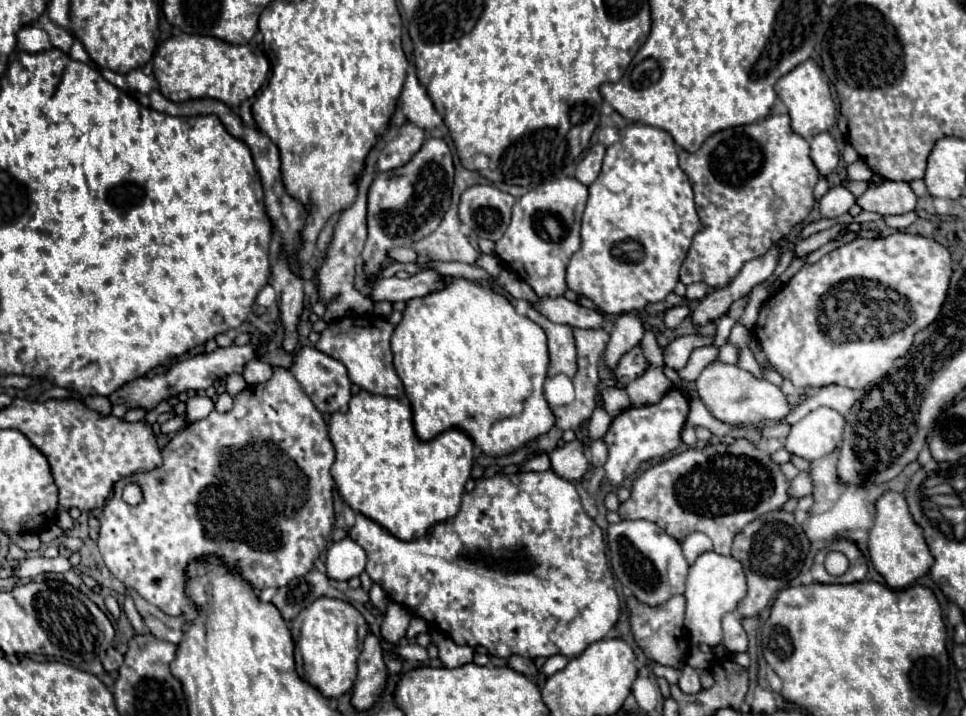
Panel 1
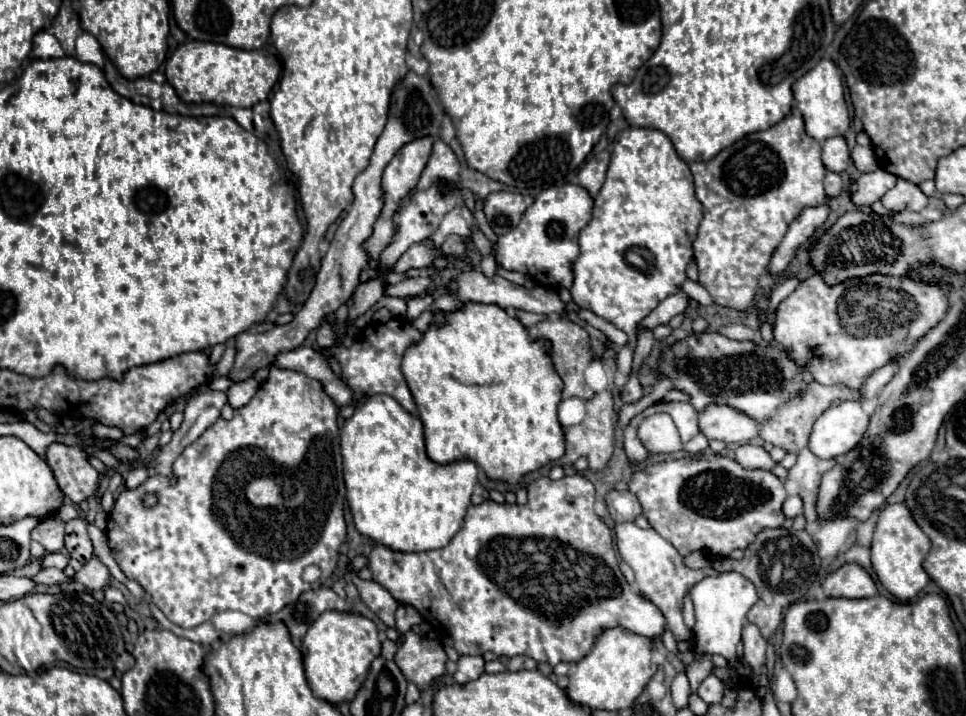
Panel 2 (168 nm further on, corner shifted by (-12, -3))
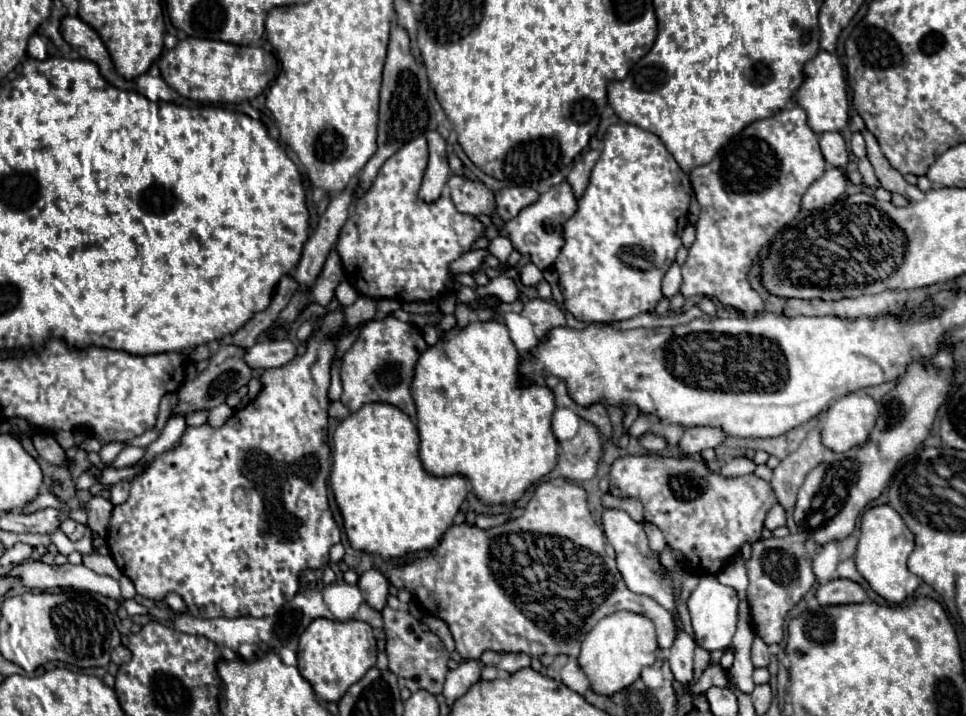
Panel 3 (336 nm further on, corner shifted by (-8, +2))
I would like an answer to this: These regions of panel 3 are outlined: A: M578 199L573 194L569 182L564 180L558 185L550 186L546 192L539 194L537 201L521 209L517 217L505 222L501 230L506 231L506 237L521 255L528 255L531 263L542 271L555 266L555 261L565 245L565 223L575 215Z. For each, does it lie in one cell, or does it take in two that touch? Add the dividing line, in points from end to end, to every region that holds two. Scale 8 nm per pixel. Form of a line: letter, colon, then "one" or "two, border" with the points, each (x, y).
A: one

